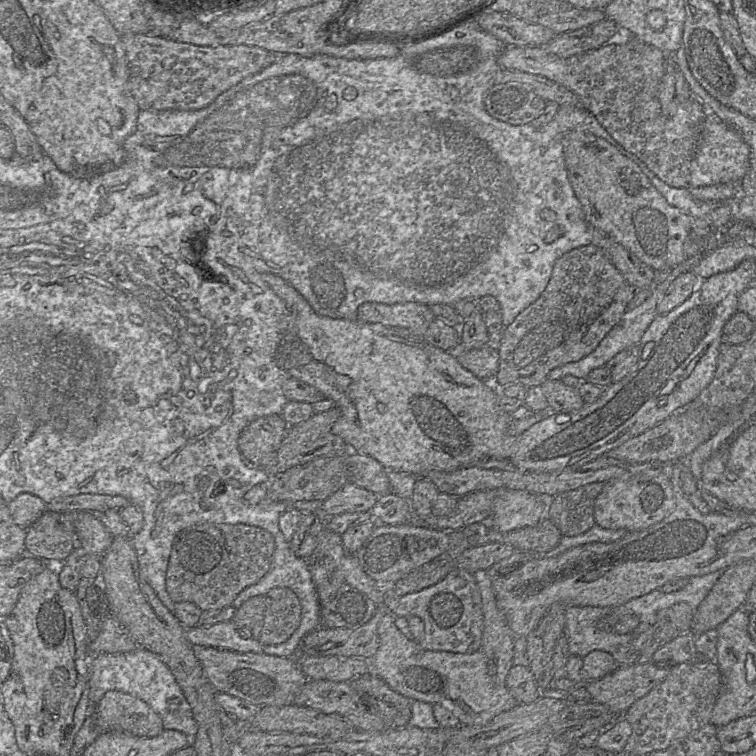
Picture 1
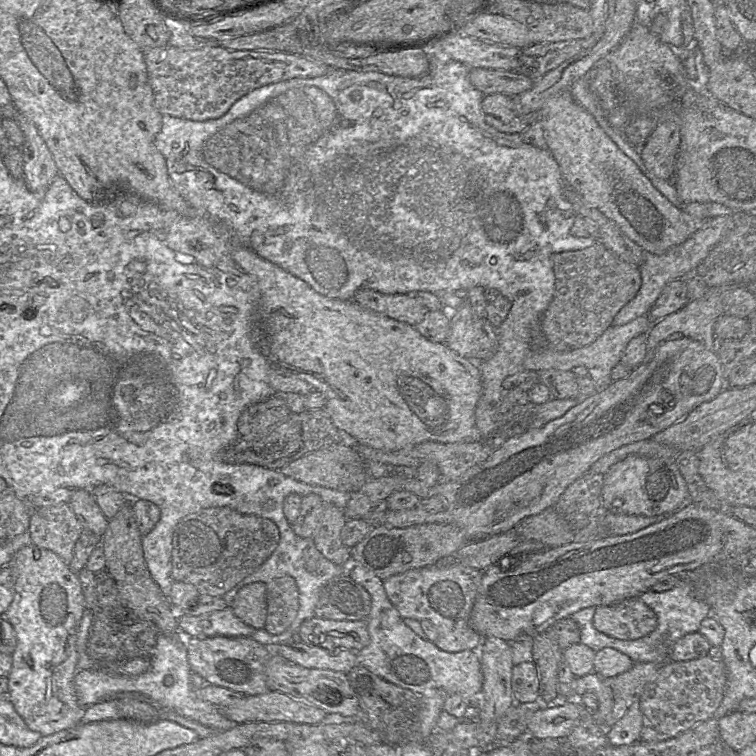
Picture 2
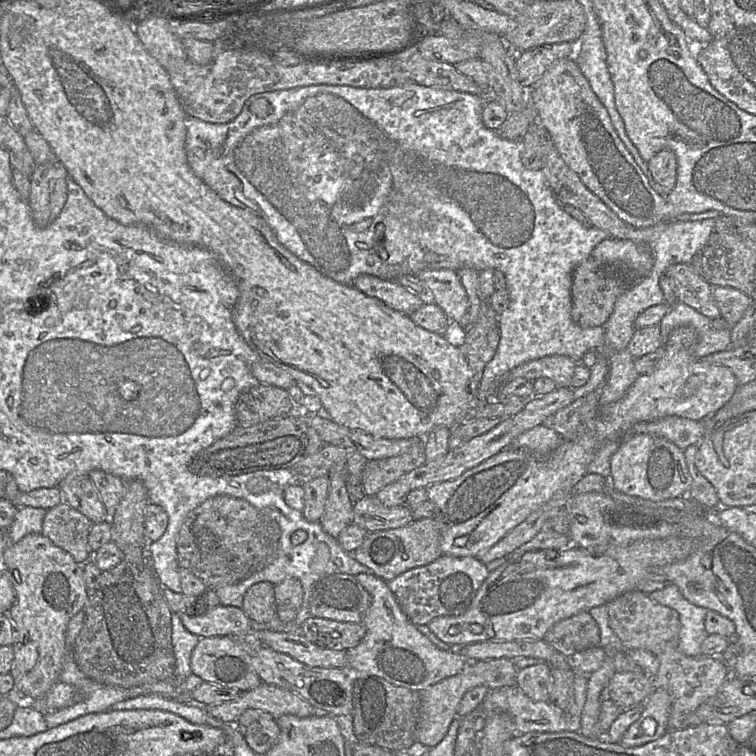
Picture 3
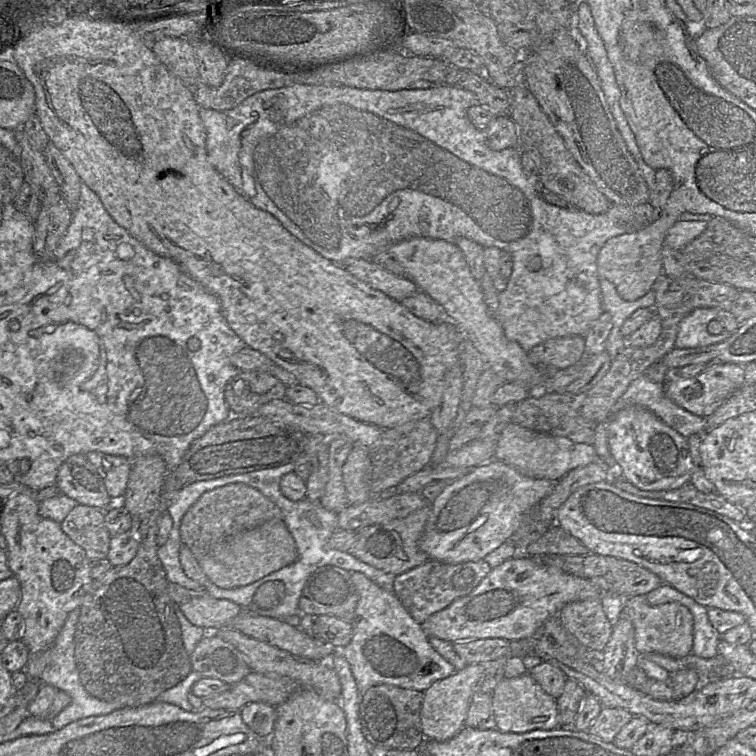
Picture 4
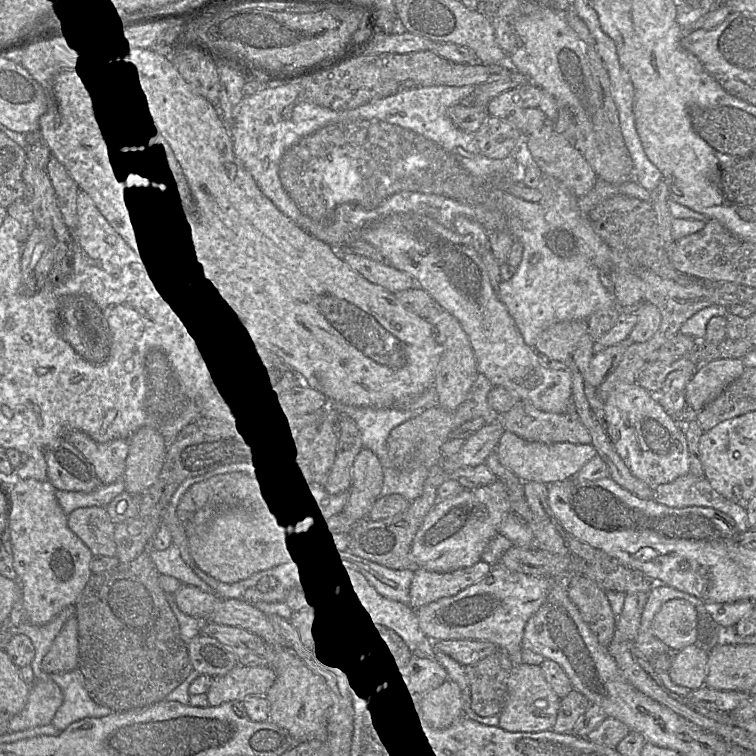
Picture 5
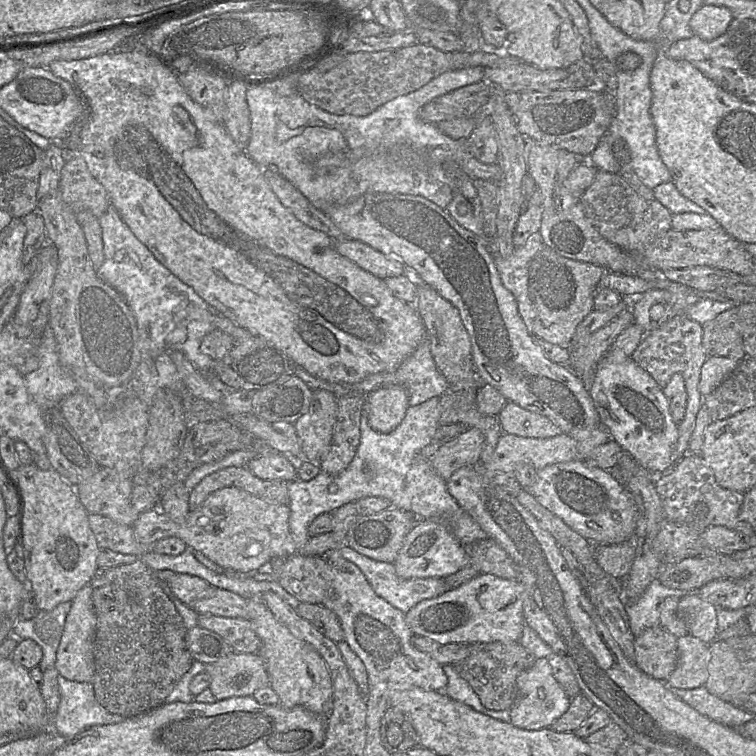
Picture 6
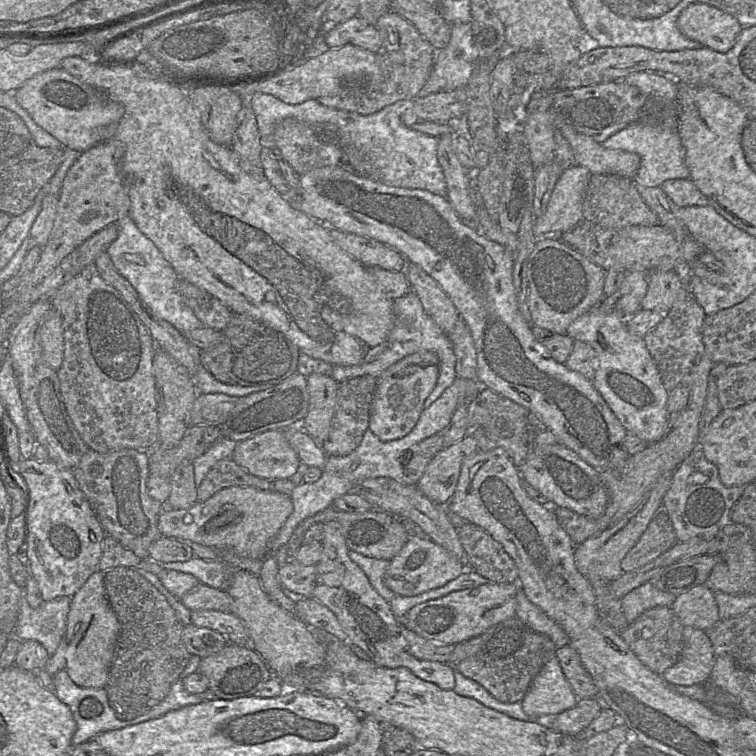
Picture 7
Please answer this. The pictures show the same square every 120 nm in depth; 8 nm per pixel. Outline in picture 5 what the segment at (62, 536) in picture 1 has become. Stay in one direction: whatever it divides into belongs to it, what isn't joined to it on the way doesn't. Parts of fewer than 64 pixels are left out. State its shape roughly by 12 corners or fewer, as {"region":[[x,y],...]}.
{"region":[[106,507],[78,508],[69,529],[93,555],[116,556]]}

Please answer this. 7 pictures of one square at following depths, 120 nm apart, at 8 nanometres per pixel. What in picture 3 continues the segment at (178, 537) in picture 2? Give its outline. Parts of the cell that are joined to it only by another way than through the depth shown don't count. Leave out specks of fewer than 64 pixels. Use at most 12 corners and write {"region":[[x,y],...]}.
{"region":[[229,495],[185,518],[178,569],[235,584],[275,553],[271,512]]}

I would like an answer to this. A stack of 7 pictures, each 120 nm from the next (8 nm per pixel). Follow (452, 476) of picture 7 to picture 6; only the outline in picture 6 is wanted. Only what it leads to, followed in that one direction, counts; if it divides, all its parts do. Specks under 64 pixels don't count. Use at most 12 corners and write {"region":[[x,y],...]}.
{"region":[[466,428],[431,459],[445,481],[478,463],[484,436]]}

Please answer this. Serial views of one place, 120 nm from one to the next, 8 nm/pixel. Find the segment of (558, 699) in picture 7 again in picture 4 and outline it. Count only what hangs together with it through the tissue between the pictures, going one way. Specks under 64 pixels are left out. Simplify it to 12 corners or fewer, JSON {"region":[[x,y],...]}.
{"region":[[526,672],[492,692],[506,733],[559,726],[556,699]]}

